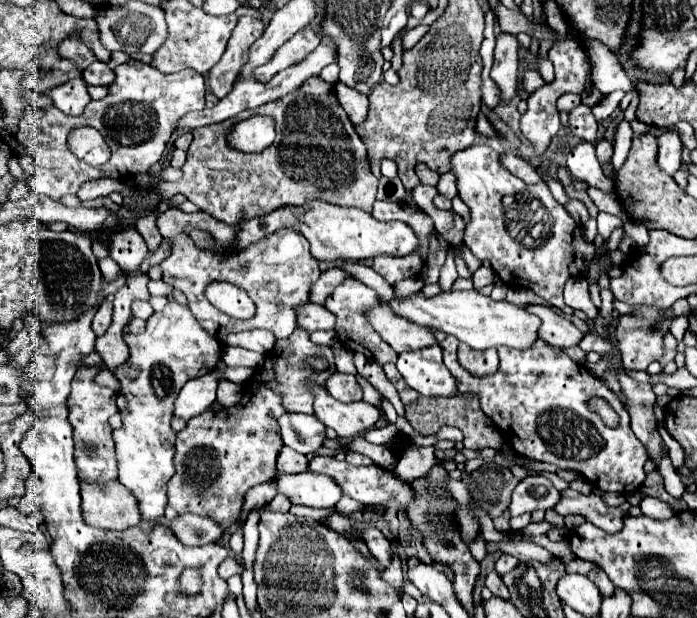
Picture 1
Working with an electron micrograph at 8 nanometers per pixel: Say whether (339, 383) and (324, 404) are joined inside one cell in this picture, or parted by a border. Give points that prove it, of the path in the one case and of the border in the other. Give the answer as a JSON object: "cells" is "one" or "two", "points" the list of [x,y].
{"cells":"two","points":[[327,387],[328,392],[330,392],[330,394],[334,398],[336,398],[336,400],[339,400],[341,403],[352,403],[363,400]]}

